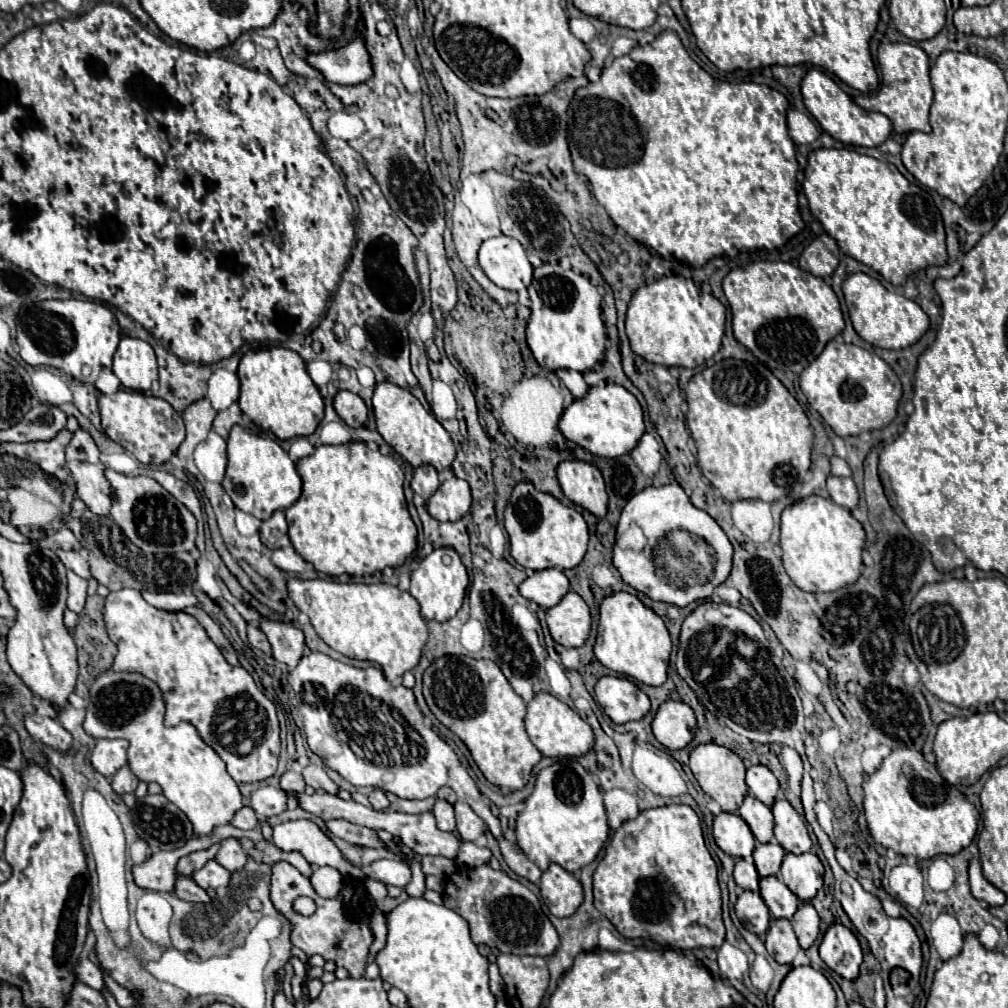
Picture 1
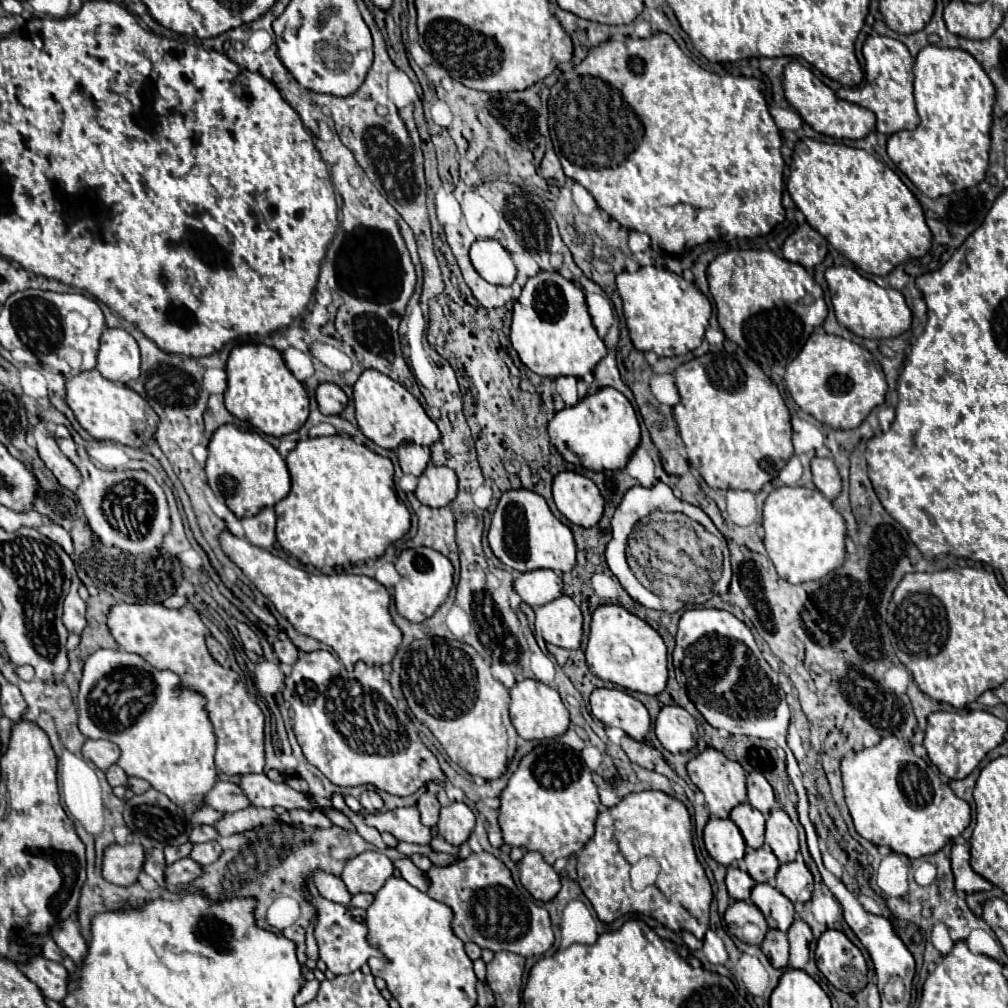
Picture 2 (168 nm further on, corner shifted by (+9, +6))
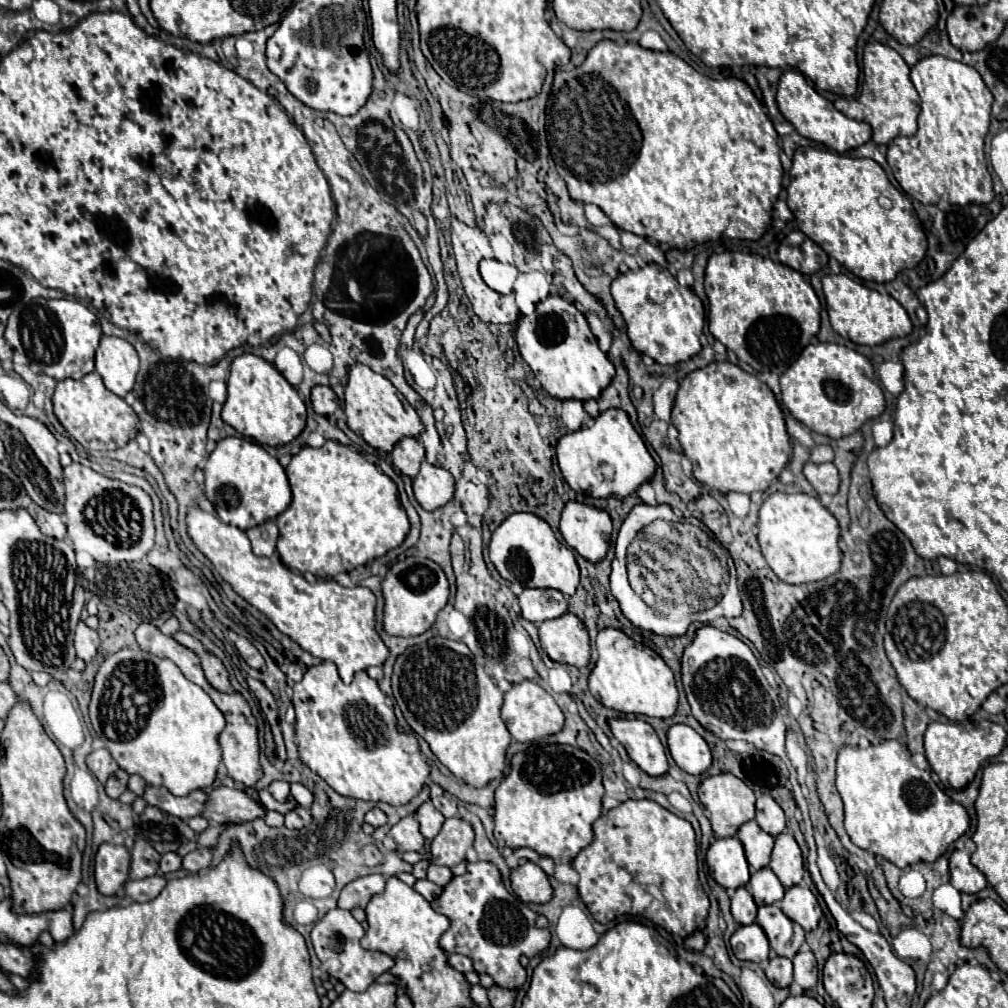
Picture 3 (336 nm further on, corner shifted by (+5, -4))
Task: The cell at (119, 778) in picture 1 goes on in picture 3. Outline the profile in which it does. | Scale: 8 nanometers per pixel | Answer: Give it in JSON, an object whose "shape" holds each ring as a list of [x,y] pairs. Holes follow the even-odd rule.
{"shape":[[[123,769],[115,771],[115,773],[107,779],[107,783],[105,783],[105,793],[107,793],[111,799],[117,799],[117,797],[127,789],[127,779],[129,779],[127,771],[123,771]]]}

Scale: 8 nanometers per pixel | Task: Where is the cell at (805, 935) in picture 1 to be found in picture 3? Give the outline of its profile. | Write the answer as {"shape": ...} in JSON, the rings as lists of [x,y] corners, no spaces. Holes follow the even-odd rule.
{"shape":[[[799,951],[793,957],[795,967],[795,981],[801,989],[813,989],[817,983],[817,961],[811,951]]]}

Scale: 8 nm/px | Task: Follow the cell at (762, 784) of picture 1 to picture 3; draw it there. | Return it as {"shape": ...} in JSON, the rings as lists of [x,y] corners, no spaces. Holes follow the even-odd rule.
{"shape":[[[759,795],[757,797],[757,817],[755,817],[755,821],[771,837],[777,837],[779,833],[785,831],[783,809],[769,795]]]}

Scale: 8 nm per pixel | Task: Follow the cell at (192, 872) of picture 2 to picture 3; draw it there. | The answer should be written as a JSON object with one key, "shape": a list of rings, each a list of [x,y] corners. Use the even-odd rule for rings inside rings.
{"shape":[[[153,875],[137,881],[127,881],[123,885],[123,891],[129,899],[133,901],[151,901],[159,895],[159,891],[165,887],[165,877],[163,875]]]}

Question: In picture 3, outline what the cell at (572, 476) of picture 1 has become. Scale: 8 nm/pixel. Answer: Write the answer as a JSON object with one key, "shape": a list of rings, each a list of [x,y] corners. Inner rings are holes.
{"shape":[[[571,501],[561,513],[561,535],[589,563],[601,563],[611,541],[611,517],[585,503]]]}

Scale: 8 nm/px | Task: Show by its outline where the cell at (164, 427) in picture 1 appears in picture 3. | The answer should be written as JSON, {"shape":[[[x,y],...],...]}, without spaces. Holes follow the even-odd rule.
{"shape":[[[87,373],[81,379],[61,379],[57,381],[53,393],[53,413],[65,431],[79,441],[87,451],[107,451],[123,447],[139,429],[139,417],[135,411],[115,393],[111,393],[99,373]]]}

